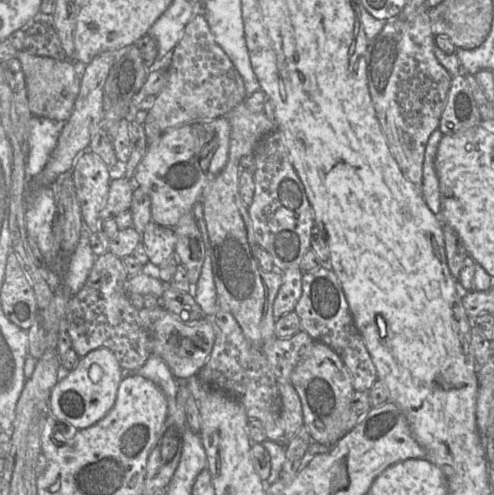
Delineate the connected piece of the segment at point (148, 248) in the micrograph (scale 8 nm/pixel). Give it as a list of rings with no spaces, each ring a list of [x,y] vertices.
[[[150,221],[141,235],[141,241],[149,262],[157,267],[175,256],[177,238],[174,228],[164,227]]]

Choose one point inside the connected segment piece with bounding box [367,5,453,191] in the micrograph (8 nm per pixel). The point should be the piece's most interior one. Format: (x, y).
(409, 88)

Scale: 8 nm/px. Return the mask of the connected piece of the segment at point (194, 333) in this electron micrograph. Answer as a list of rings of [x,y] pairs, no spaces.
[[[166,311],[150,329],[151,353],[161,357],[178,380],[196,376],[210,356],[214,342],[215,329],[210,318],[199,320],[195,326],[187,326],[173,313]]]

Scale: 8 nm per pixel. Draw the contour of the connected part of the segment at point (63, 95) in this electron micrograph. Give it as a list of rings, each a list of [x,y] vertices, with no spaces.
[[[27,50],[17,53],[25,74],[29,108],[33,116],[45,117],[58,123],[65,123],[71,116],[75,100],[80,91],[80,68],[73,60],[56,60],[38,56]]]

